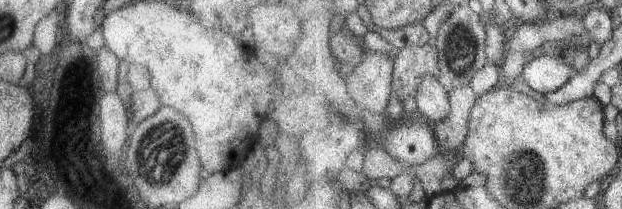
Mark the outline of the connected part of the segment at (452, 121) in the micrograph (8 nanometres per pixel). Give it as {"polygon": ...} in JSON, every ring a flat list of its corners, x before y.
{"polygon":[[472,86,455,88,449,92,451,114,443,122,439,122,435,129,435,135,442,151,457,152,456,149,460,145,465,145,469,136,472,108,477,104,478,97]]}

